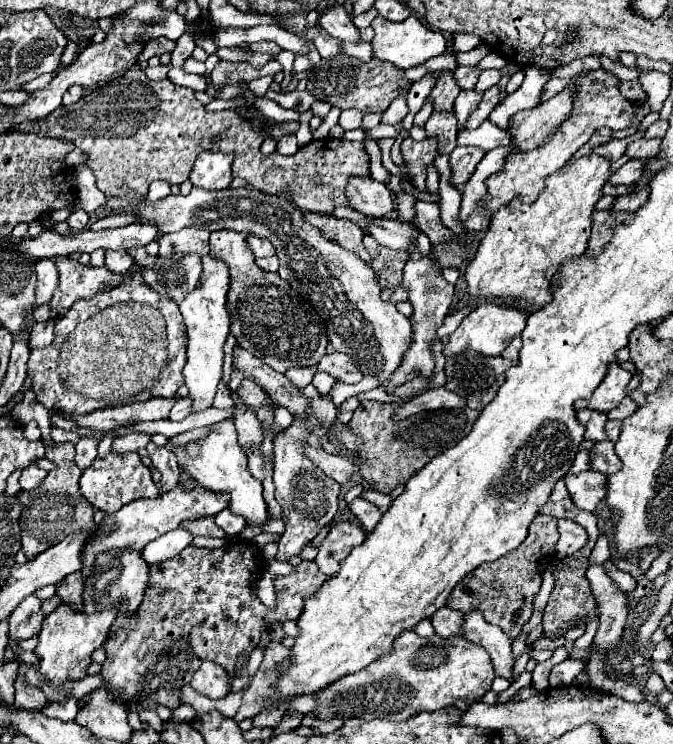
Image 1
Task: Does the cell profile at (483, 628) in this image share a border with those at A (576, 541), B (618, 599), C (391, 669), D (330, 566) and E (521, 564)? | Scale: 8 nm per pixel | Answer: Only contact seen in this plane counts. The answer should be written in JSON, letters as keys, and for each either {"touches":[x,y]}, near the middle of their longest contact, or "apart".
{"A":"apart","B":"apart","C":{"touches":[485,650]},"D":"apart","E":{"touches":[489,622]}}

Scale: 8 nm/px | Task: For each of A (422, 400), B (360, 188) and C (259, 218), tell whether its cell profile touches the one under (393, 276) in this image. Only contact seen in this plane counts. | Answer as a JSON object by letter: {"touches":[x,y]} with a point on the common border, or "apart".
{"A":"apart","B":"apart","C":{"touches":[376,275]}}

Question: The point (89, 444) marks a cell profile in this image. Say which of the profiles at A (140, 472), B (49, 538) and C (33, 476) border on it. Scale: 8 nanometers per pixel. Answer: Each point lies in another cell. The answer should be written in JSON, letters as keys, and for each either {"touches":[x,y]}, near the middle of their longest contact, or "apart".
{"A":{"touches":[90,464]},"B":{"touches":[74,459]},"C":"apart"}

